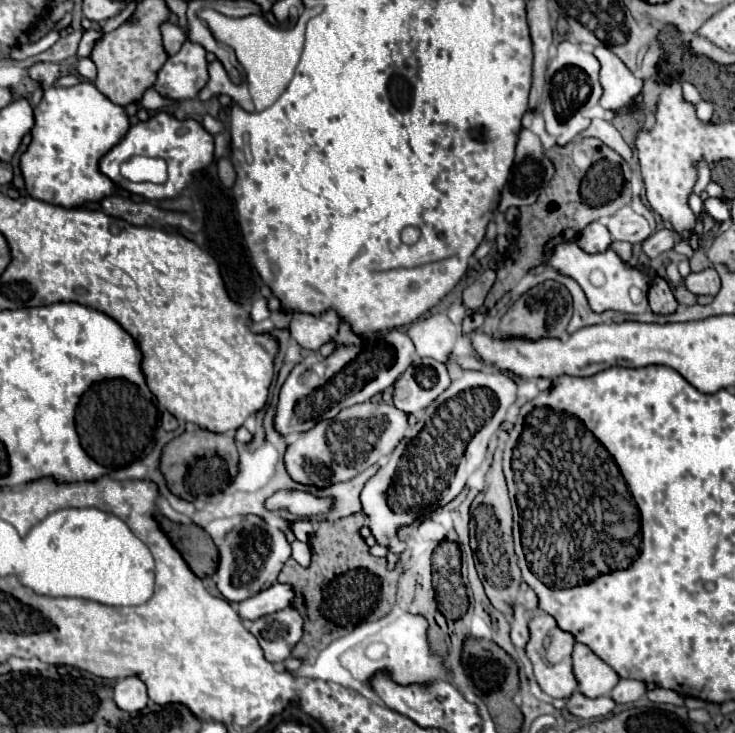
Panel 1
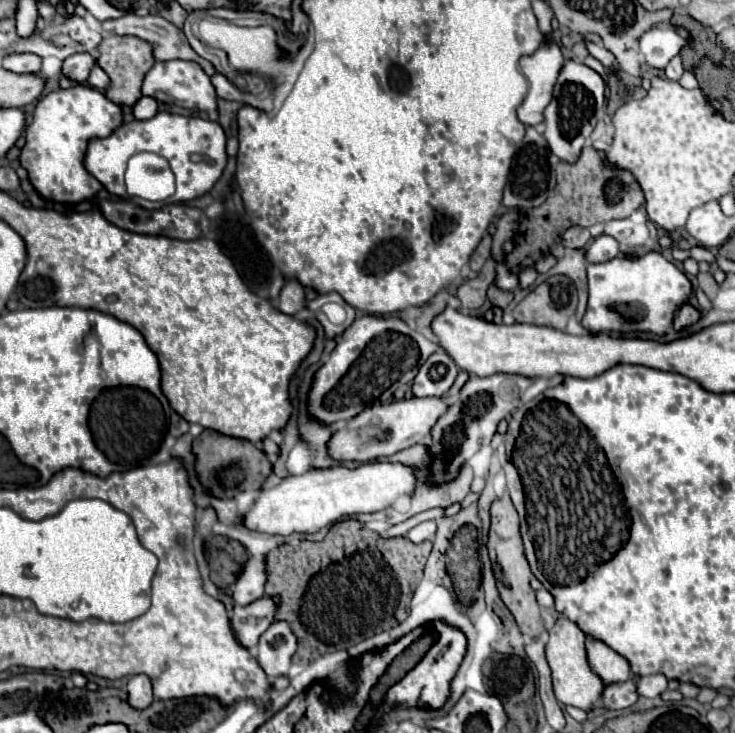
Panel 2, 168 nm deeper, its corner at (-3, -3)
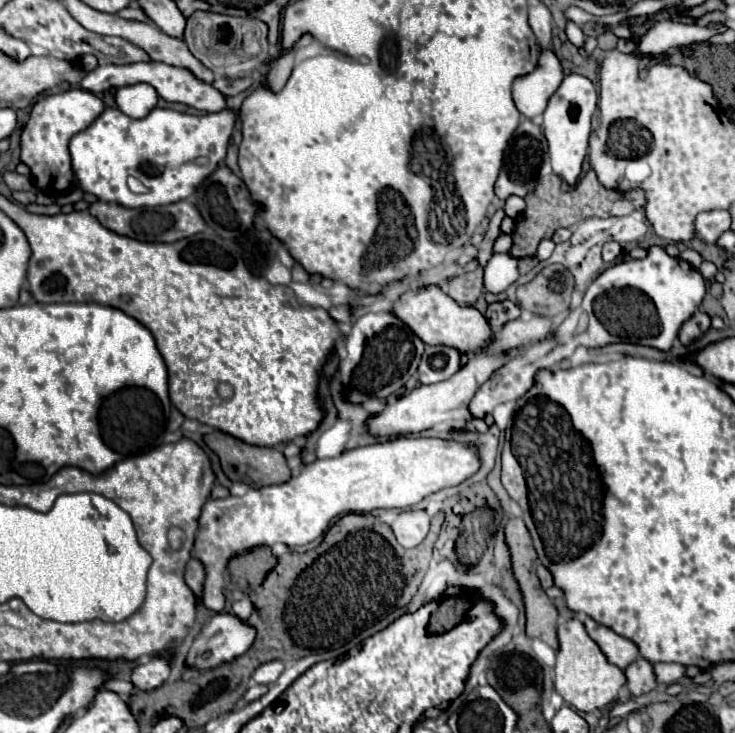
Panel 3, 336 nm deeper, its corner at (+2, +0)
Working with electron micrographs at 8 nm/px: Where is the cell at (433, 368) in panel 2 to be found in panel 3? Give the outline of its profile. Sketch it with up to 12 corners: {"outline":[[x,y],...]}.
{"outline":[[425,347],[419,383],[431,385],[459,371],[459,351]]}

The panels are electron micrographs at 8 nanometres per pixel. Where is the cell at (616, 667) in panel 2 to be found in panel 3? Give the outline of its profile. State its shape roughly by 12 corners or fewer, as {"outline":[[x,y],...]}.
{"outline":[[581,617],[609,663],[625,669],[639,657],[635,643]]}

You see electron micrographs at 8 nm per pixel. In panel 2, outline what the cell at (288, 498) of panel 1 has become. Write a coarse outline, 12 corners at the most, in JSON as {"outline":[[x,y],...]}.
{"outline":[[400,462],[288,476],[242,516],[248,530],[314,534],[412,496]]}

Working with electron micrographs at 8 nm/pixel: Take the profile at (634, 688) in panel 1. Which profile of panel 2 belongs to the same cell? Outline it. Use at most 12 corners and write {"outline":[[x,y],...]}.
{"outline":[[664,674],[640,676],[638,694],[656,698],[668,688]]}

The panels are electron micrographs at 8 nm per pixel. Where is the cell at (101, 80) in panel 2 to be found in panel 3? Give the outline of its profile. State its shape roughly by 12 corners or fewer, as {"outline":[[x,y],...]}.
{"outline":[[159,61],[99,65],[81,87],[91,93],[149,83],[169,103],[205,113],[225,97],[191,71]]}

